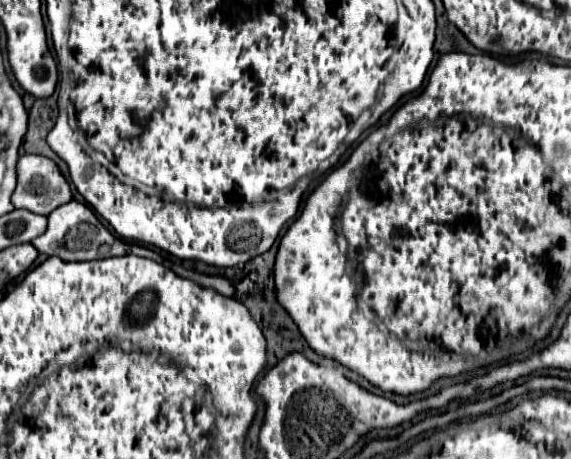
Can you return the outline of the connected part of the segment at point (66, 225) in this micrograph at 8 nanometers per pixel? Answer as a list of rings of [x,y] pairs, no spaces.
[[[69,201],[61,207],[57,207],[51,215],[49,215],[49,227],[47,231],[37,237],[35,241],[31,241],[33,247],[39,251],[39,253],[45,253],[45,255],[57,255],[61,257],[63,261],[87,261],[87,259],[107,259],[107,257],[117,257],[117,255],[127,255],[127,253],[133,253],[133,255],[143,255],[143,257],[149,257],[149,259],[155,259],[155,261],[161,261],[163,259],[159,257],[159,253],[143,247],[143,245],[135,245],[135,243],[125,243],[117,237],[111,235],[111,231],[99,221],[99,217],[83,203],[79,201]]]

